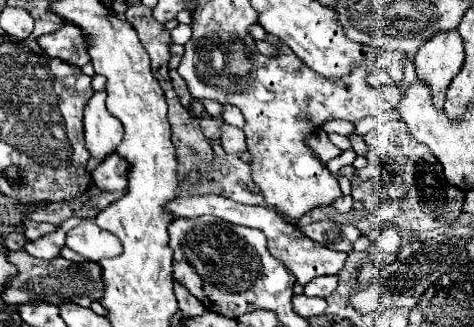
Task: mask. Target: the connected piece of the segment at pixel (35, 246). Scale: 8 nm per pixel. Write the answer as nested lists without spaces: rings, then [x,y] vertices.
[[[77,216],[64,221],[60,228],[56,232],[50,232],[50,234],[44,234],[40,236],[38,240],[32,240],[32,242],[26,242],[24,250],[28,250],[32,256],[38,256],[38,258],[54,258],[54,256],[60,256],[60,248],[64,246],[64,238],[66,238],[66,232],[76,227],[83,219]]]

